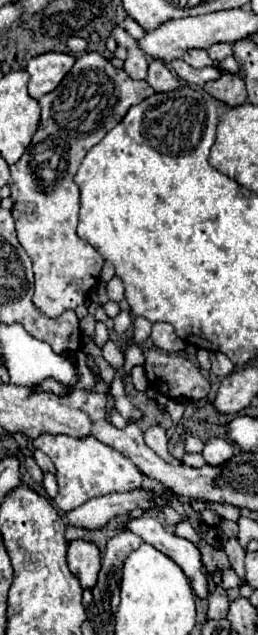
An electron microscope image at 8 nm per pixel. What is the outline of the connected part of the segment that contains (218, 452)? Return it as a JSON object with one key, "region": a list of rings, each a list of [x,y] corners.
{"region":[[[210,438],[206,444],[204,444],[204,452],[202,452],[206,464],[210,466],[220,466],[224,464],[228,458],[234,456],[234,446],[224,440],[224,438]]]}

